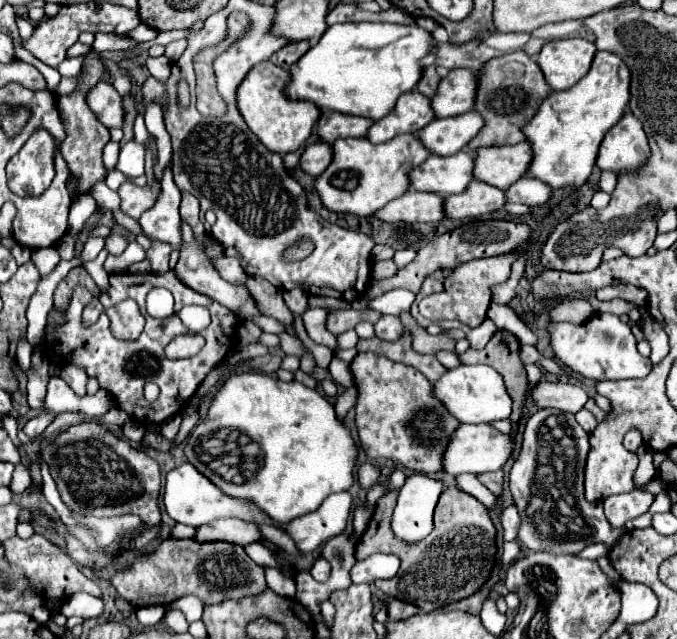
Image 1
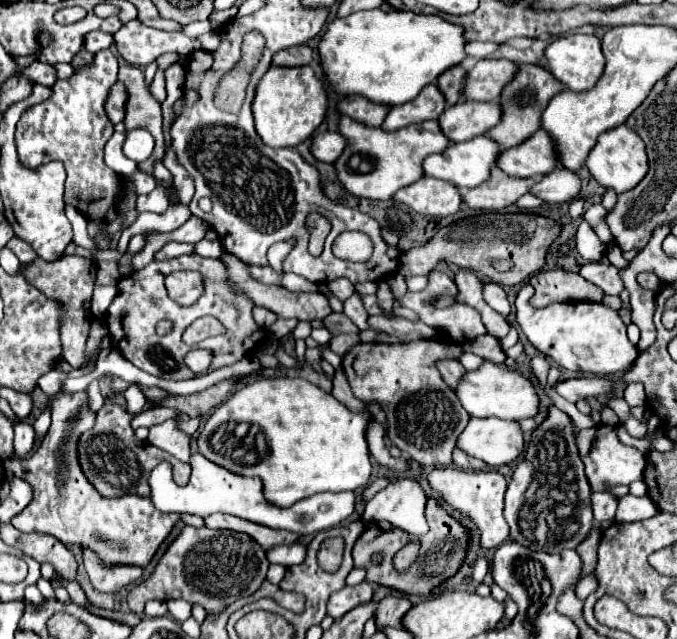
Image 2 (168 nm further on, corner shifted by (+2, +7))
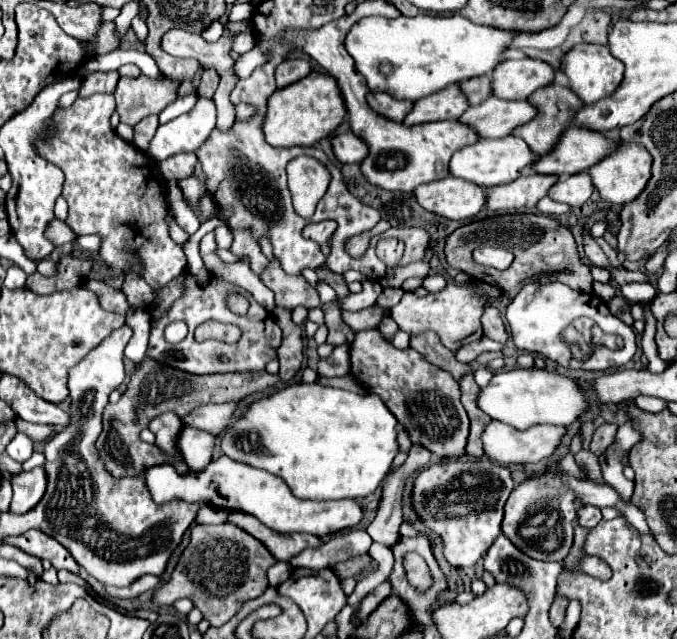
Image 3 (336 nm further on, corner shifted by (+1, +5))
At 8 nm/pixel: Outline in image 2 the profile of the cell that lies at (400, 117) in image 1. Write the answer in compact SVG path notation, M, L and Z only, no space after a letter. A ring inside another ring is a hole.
M428 84L414 100L398 108L392 108L382 124L382 130L398 130L402 126L418 124L424 120L438 120L444 108L446 108L446 98L442 98L438 84Z

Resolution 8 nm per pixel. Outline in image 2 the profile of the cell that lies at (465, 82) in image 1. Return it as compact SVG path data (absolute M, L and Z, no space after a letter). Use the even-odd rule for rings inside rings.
M478 60L466 76L464 96L468 100L500 100L502 88L516 72L518 64L510 60Z

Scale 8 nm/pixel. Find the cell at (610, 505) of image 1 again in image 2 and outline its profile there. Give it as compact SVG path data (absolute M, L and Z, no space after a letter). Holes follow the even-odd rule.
M592 492L592 512L596 522L614 520L616 516L616 496L608 492Z

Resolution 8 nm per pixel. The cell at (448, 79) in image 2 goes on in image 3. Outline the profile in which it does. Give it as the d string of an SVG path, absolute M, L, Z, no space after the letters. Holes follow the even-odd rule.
M483 74L483 76L463 80L463 82L459 82L459 88L465 94L469 106L477 106L491 94L491 76Z

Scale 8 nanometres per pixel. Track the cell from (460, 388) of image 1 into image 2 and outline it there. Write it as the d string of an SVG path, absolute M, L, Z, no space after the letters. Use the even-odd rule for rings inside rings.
M484 362L480 370L476 372L466 372L466 376L460 380L458 390L456 390L462 406L470 416L476 418L504 418L504 420L524 420L524 418L534 418L538 414L540 406L540 396L534 386L534 382L524 376L518 370L508 370L506 366Z

